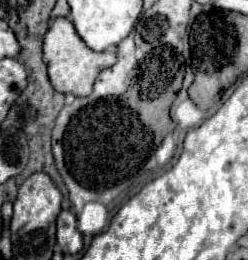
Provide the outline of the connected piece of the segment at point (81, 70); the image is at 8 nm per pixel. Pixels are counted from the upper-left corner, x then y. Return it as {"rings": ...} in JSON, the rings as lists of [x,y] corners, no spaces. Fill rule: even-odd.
{"rings":[[[56,18],[52,22],[52,28],[44,36],[44,62],[48,64],[48,76],[56,92],[62,94],[74,94],[74,96],[88,96],[92,92],[96,76],[116,64],[116,54],[106,52],[94,52],[90,50],[84,40],[78,36],[74,24],[68,18]]]}

